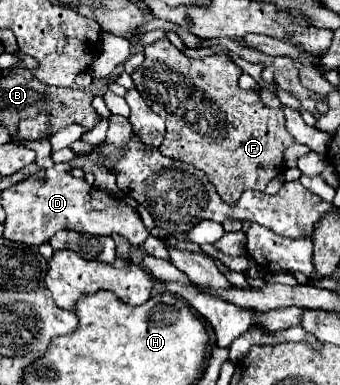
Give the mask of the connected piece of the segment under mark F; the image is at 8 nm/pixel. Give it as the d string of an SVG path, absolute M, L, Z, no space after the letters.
M160 38L144 48L144 62L132 72L134 88L146 104L166 122L166 136L158 148L164 156L188 162L206 172L216 186L220 198L228 204L240 200L244 190L264 190L272 178L284 172L284 150L294 144L284 128L284 114L280 108L266 106L258 92L248 92L238 86L242 70L226 56L212 54L208 58L188 58L174 48L166 38Z

